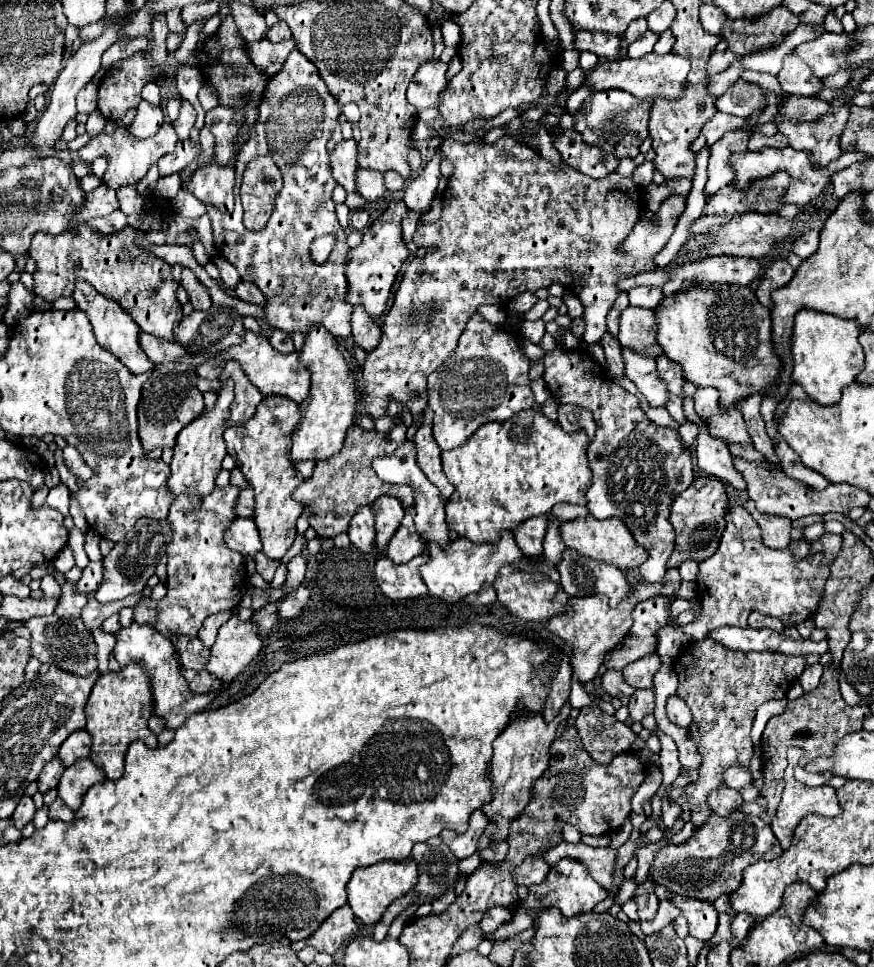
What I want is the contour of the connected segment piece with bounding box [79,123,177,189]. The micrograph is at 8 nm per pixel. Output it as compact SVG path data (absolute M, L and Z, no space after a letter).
M165 123L161 127L161 131L157 135L153 135L153 139L145 139L145 141L133 139L129 129L129 126L118 126L113 135L105 135L104 132L99 133L83 149L79 149L79 159L83 159L85 163L95 161L99 155L109 155L109 167L107 167L107 171L103 175L103 181L111 189L119 189L119 187L125 187L125 185L135 185L139 179L145 177L145 173L153 165L153 159L163 157L177 143L177 133L173 131L171 123Z

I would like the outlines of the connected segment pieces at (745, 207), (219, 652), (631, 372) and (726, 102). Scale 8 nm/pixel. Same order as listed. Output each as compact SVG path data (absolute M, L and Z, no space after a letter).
M777 173L777 175L769 177L769 179L759 179L759 181L755 181L749 189L743 189L743 191L733 189L731 185L725 185L723 189L719 189L715 195L711 195L711 197L707 199L707 205L703 207L701 217L699 217L697 221L693 221L693 225L691 225L691 233L693 233L693 235L699 235L699 233L703 233L703 231L707 231L707 229L711 229L711 227L727 225L727 221L731 221L731 217L733 217L735 213L745 213L745 211L769 213L769 211L773 211L773 209L779 209L779 207L783 207L781 197L783 197L787 185L789 185L789 175L787 175L787 173Z
M231 617L219 627L217 639L209 649L205 669L223 683L233 681L259 653L261 639L253 621L239 621Z
M623 347L623 363L625 363L625 375L637 385L639 393L645 395L651 407L665 407L669 393L663 381L657 377L655 359L639 355L629 347Z
M737 79L721 95L721 99L715 101L715 105L717 105L717 109L721 109L721 113L729 113L729 115L747 119L751 113L767 107L767 95L759 85L749 83L745 79Z

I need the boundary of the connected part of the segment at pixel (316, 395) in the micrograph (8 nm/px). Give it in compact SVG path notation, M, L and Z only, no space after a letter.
M315 325L305 335L305 343L299 351L299 361L311 373L309 397L299 405L301 421L293 429L293 461L321 461L327 459L343 447L345 433L355 421L355 361L349 349L331 337L323 325Z

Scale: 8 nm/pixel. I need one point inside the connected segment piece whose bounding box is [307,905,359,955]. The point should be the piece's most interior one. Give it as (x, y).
(341, 926)

